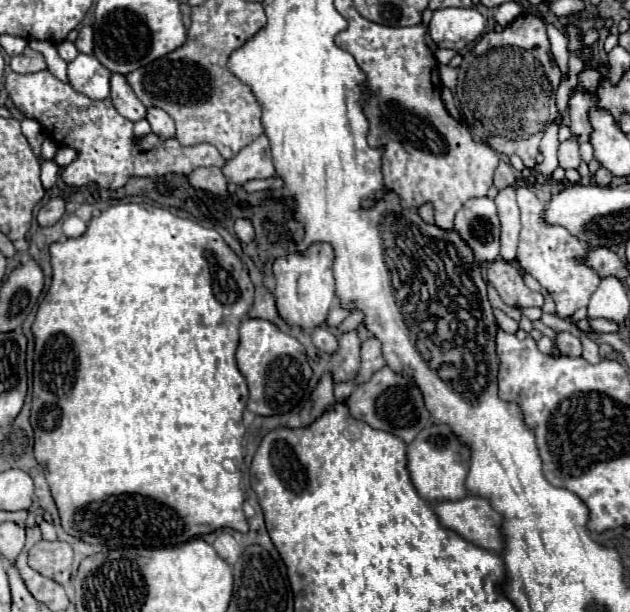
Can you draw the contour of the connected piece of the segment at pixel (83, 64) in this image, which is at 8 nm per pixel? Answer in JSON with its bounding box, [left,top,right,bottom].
[67,54,111,100]

